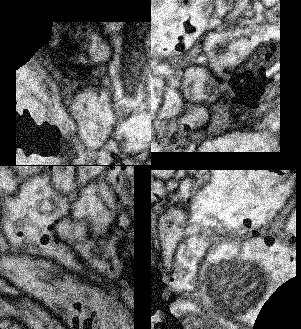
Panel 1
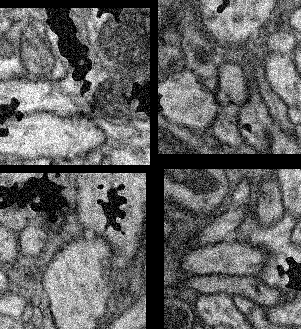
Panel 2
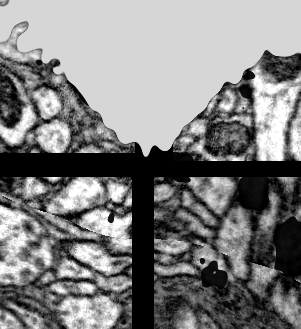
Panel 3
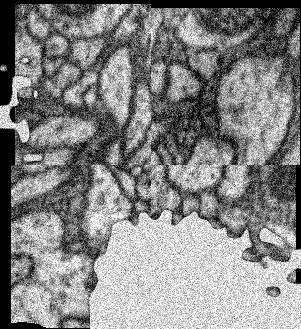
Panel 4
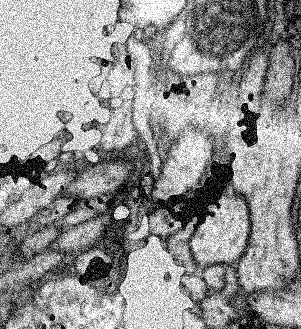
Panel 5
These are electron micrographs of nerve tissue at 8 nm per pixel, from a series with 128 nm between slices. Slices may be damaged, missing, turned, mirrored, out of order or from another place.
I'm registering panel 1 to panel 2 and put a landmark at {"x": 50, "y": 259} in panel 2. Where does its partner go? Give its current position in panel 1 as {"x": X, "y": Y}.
{"x": 207, "y": 143}

